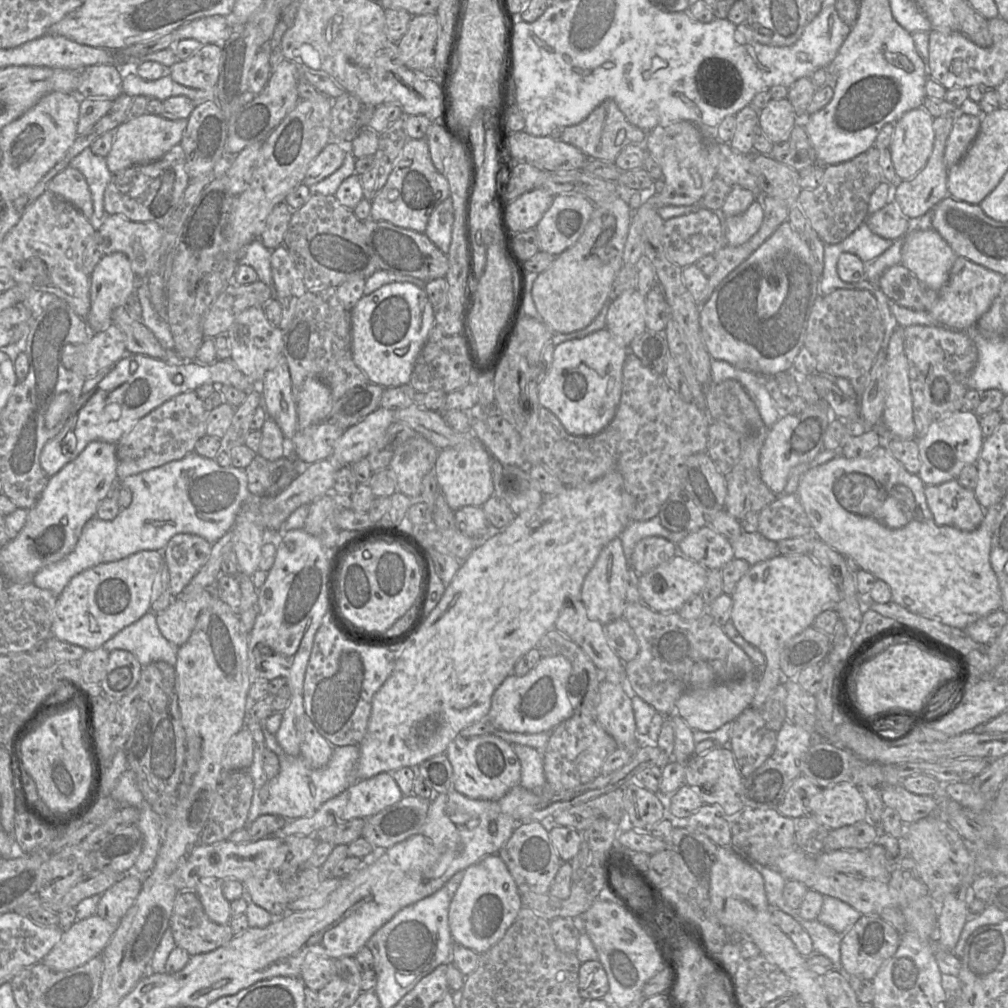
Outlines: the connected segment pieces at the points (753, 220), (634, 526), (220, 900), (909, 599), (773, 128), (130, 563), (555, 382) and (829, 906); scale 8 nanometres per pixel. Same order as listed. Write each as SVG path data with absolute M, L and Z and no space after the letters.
M758 198L744 213L725 218L725 242L730 246L744 244L759 230L763 217L761 198Z
M658 515L645 521L630 521L619 535L625 557L630 563L636 544L650 536L663 537L676 545L688 535L687 532L673 532L666 529Z
M217 878L203 879L196 886L196 892L207 916L215 923L228 925L232 919L230 902L222 892L222 880Z
M879 445L863 457L846 458L842 455L838 455L824 464L810 469L800 479L797 494L811 522L815 537L843 556L852 557L859 565L860 569L870 572L877 579L887 583L891 590L891 601L925 618L964 630L968 625L981 617L1001 608L1002 598L999 582L990 563L992 530L996 517L1000 511L1001 503L997 503L986 509L981 524L973 531L962 531L953 526L939 526L935 523L933 515L928 507L924 493L925 486L926 485L918 474L908 472L904 466L891 455L887 448Z
M787 98L771 99L759 111L759 127L773 144L787 140L799 121L800 118Z
M142 550L114 562L101 563L75 575L57 596L51 625L51 636L85 650L95 650L126 626L150 610L152 585L164 562L160 551Z
M606 328L557 345L551 368L538 385L541 406L554 413L572 435L592 436L600 433L616 414L627 353L628 346Z
M825 895L817 921L838 933L845 934L862 916L862 913L849 904Z

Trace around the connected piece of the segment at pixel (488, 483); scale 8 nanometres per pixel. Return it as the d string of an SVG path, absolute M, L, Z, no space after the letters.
M479 439L439 450L435 471L440 491L455 512L464 506L482 507L494 495L491 459L493 457Z

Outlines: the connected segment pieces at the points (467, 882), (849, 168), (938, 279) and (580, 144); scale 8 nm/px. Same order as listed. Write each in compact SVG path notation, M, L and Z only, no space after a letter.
M489 855L465 869L450 903L448 920L454 943L483 954L498 943L523 907L521 893L499 855Z
M874 145L851 160L825 166L822 183L814 189L801 190L798 204L825 244L843 241L866 220L870 196L883 181L879 154Z
M912 227L903 237L901 264L927 288L938 290L947 284L958 255L933 228Z
M612 99L603 101L582 122L564 128L561 140L581 150L589 158L614 162L619 153L631 144L644 144L647 132L631 124Z

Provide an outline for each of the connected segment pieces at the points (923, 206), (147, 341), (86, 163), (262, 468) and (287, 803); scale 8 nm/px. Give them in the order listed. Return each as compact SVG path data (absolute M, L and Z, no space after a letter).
M940 116L933 120L935 132L934 147L926 166L915 176L906 180L899 180L892 191L892 201L898 206L901 213L909 220L917 220L931 211L941 200L948 195L949 169L944 161L946 141L956 118Z
M123 306L112 312L112 324L115 324L125 336L126 350L160 360L175 358L173 350L163 348L152 331L140 321L131 318Z
M86 148L70 161L69 167L79 170L84 176L91 193L92 222L100 222L106 215L104 192L112 176L106 158L97 156L90 148Z
M256 454L252 462L245 468L250 493L258 497L274 496L286 489L296 476L302 471L302 467L309 464L301 464L294 456L283 456L271 461Z
M265 721L261 723L265 736L265 745L273 751L280 763L277 776L269 778L263 768L263 751L265 745L254 742L254 758L248 772L254 782L254 793L245 827L249 827L262 815L280 815L288 820L294 820L315 813L326 801L344 792L358 779L355 768L360 756L358 745L335 746L328 764L320 769L311 768L301 756L291 756L284 752L278 744L275 735L271 734Z

